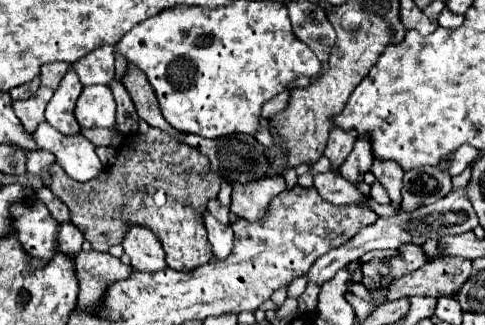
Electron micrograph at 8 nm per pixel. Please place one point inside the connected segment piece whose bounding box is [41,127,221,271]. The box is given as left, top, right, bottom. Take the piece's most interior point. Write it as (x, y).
(157, 182)

